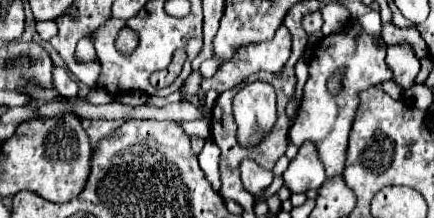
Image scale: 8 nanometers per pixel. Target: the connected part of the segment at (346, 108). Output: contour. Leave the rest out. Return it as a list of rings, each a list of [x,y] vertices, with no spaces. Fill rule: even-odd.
[[[353,17],[349,21],[349,27],[341,33],[323,37],[309,61],[309,79],[305,83],[301,113],[293,127],[289,129],[289,139],[299,147],[303,141],[311,141],[319,153],[319,159],[325,165],[327,177],[341,177],[345,169],[345,153],[347,153],[347,139],[351,125],[355,121],[355,113],[359,107],[359,91],[365,91],[373,85],[383,83],[383,80],[391,79],[391,70],[385,63],[387,44],[381,39],[375,43],[369,37],[359,21]],[[337,71],[343,71],[341,79],[341,91],[331,93],[329,91],[329,77]]]

